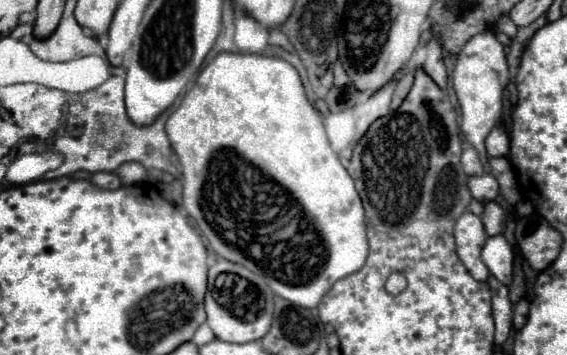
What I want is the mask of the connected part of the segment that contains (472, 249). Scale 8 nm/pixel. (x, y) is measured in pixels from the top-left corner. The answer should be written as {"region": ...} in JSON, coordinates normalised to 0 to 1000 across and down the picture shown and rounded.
{"region":[[[817,597],[817,608],[802,631],[806,715],[820,744],[820,755],[827,761],[827,772],[845,794],[859,794],[862,783],[862,755],[848,732],[848,704],[855,682],[859,659],[848,614],[831,597]]]}

